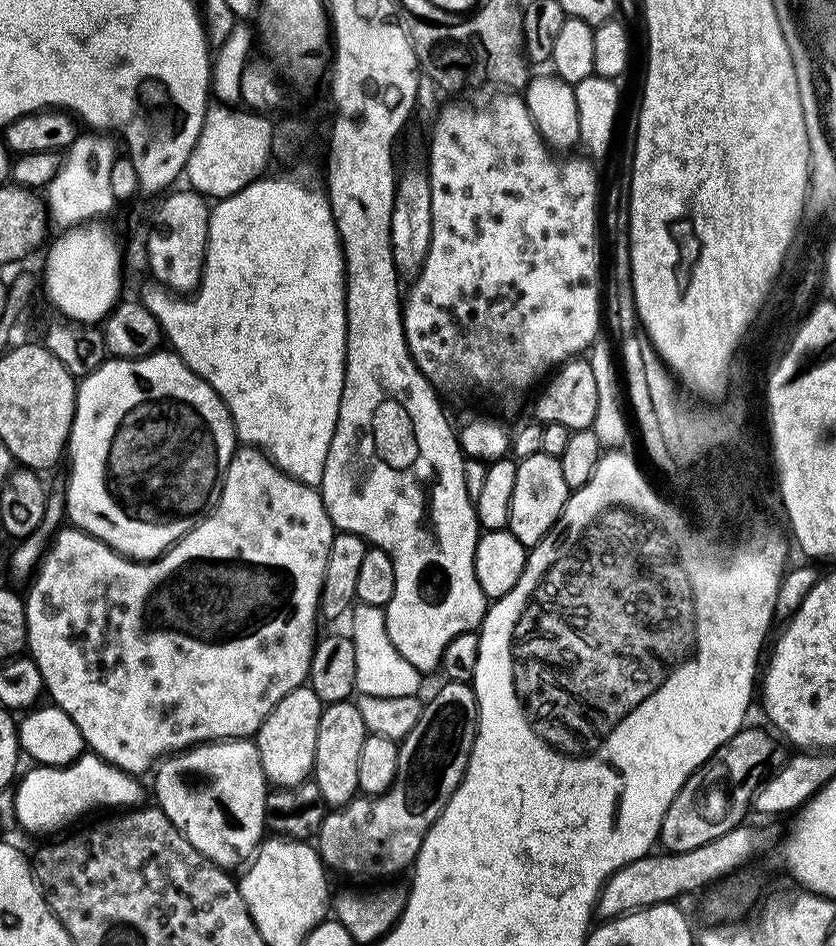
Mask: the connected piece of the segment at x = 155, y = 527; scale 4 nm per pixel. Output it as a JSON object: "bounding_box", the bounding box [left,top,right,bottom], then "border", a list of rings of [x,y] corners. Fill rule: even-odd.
{"bounding_box":[62,350,237,562],"border":[[[157,350],[151,356],[143,356],[141,360],[105,359],[98,370],[79,381],[76,389],[76,409],[66,445],[66,460],[72,463],[72,473],[68,476],[68,489],[63,489],[62,492],[67,519],[81,532],[97,536],[103,544],[110,545],[122,556],[141,562],[155,560],[163,556],[173,544],[177,544],[198,523],[201,513],[213,503],[237,447],[236,428],[232,425],[232,416],[228,413],[223,398],[200,376],[191,372],[179,356],[168,350]]]}

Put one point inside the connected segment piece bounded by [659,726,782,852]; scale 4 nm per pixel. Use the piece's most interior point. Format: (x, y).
(714, 800)

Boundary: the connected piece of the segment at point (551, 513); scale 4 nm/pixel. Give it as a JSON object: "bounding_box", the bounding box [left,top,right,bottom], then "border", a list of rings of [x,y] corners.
{"bounding_box":[507,451,570,550],"border":[[[538,451],[529,457],[521,459],[516,465],[517,474],[514,476],[513,493],[510,494],[507,531],[524,544],[525,549],[531,550],[542,537],[547,536],[551,528],[560,521],[562,510],[566,506],[570,489],[566,486],[566,477],[562,474],[562,466],[557,457]]]}

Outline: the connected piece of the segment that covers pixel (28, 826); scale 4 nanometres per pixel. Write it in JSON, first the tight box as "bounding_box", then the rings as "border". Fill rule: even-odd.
{"bounding_box":[14,754,140,832],"border":[[[83,754],[71,764],[60,767],[32,766],[28,773],[21,775],[14,784],[14,810],[16,811],[16,823],[28,832],[56,832],[67,824],[75,822],[79,816],[92,812],[95,808],[112,808],[108,810],[127,810],[139,805],[140,784],[135,775],[123,772],[120,768],[95,754]]]}

